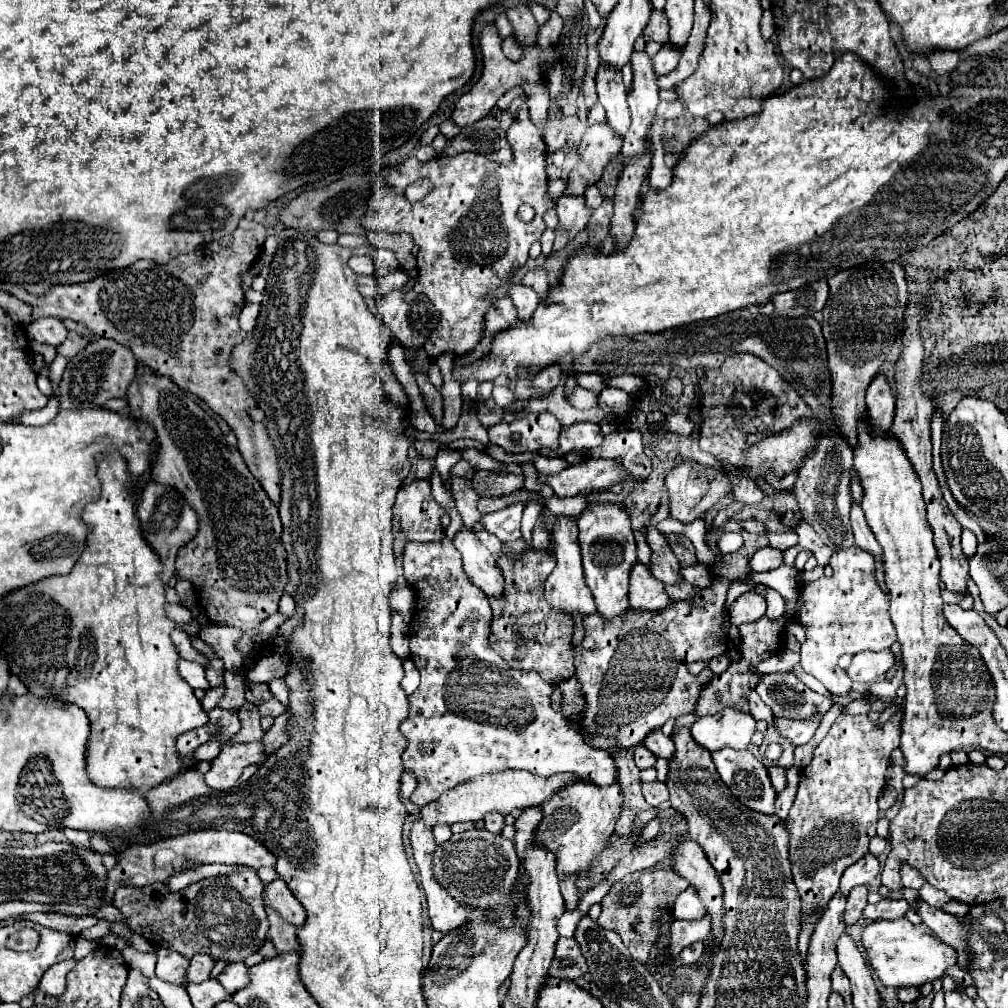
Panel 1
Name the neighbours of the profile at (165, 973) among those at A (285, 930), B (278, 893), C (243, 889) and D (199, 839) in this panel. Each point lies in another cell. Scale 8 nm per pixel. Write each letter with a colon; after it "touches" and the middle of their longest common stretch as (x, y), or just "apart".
A: apart
B: apart
C: touches (175, 951)
D: apart

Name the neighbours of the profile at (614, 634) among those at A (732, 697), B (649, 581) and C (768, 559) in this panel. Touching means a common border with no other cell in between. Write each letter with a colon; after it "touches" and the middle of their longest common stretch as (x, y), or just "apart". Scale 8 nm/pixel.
A: touches (700, 693)
B: touches (650, 610)
C: touches (753, 554)

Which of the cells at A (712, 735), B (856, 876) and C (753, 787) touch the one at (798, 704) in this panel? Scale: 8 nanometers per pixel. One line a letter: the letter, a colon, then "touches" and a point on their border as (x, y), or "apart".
A: apart
B: apart
C: apart

